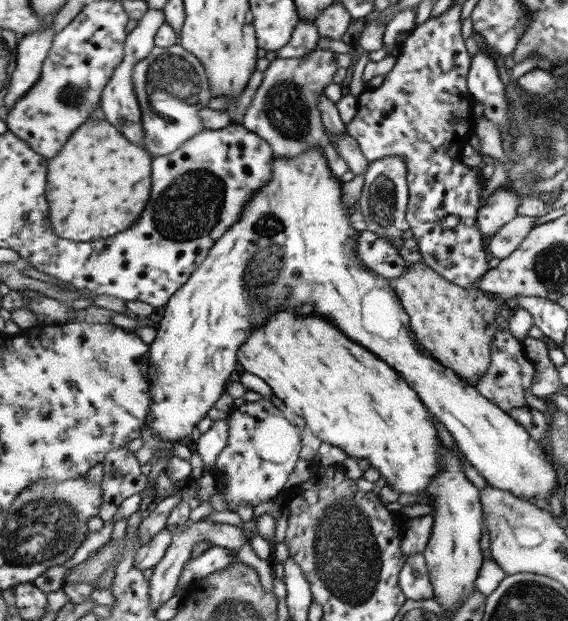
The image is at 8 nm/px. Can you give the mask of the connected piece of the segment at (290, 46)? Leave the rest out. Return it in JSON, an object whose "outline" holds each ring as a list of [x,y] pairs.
{"outline":[[[302,19],[295,30],[294,37],[282,50],[278,51],[278,57],[302,58],[320,49],[318,45],[322,33],[316,21],[317,19],[314,21]]]}

